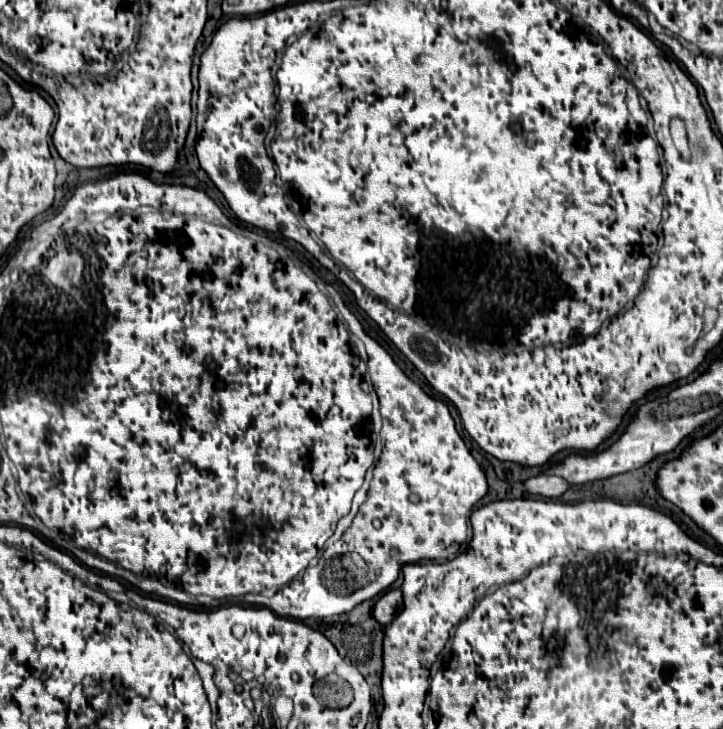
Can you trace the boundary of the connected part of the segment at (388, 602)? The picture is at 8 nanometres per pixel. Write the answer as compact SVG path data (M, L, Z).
M396 588L396 590L388 590L388 592L382 594L380 600L376 602L376 606L374 606L374 610L372 610L372 616L374 616L380 624L388 626L388 624L394 620L394 616L400 612L400 608L402 608L402 592L400 592L398 588Z

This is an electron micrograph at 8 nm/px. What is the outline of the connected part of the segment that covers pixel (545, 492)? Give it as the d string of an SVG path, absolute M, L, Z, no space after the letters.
M538 474L538 476L524 480L524 488L528 494L538 494L538 496L546 496L546 498L560 498L566 492L568 484L558 476L554 478L554 476Z

